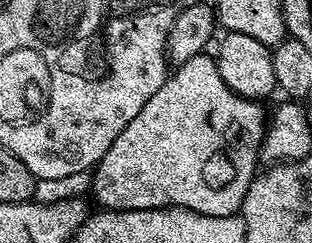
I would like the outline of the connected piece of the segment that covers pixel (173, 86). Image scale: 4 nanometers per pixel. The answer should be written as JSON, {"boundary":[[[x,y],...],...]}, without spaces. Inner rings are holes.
{"boundary":[[[199,55],[190,58],[190,62],[175,65],[174,71],[160,87],[158,94],[154,94],[154,98],[150,98],[150,102],[146,102],[146,106],[142,106],[138,118],[134,118],[134,122],[130,122],[130,126],[126,126],[126,130],[122,130],[122,134],[118,134],[118,138],[114,138],[110,150],[106,150],[104,157],[96,163],[92,172],[91,195],[96,195],[96,200],[100,203],[97,205],[101,209],[110,212],[150,210],[151,208],[185,208],[213,218],[235,217],[246,198],[246,190],[250,186],[250,182],[258,175],[256,164],[258,165],[260,160],[260,147],[264,141],[266,127],[266,108],[264,112],[264,107],[265,105],[259,100],[248,100],[245,96],[234,94],[234,90],[230,90],[230,86],[226,86],[226,82],[222,82],[222,74],[218,74],[215,59]]]}

